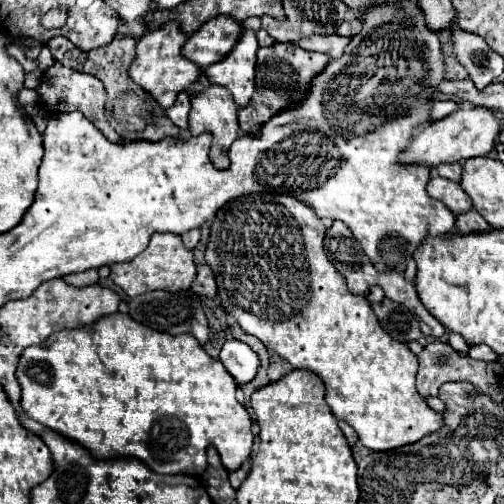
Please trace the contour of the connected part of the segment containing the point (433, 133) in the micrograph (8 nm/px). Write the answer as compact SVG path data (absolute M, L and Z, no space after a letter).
M460 108L450 116L436 120L424 126L420 132L414 134L412 142L400 154L402 164L424 164L428 168L436 168L440 164L464 162L468 158L486 156L494 150L494 138L502 130L502 122L498 114L490 108Z

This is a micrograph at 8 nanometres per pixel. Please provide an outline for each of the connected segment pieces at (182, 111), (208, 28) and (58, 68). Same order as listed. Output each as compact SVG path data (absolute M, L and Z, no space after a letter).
M182 92L178 96L178 102L166 110L168 118L180 128L180 130L186 130L188 128L188 112L190 112L190 98L186 92Z
M214 18L188 38L182 48L182 54L188 60L200 64L200 68L206 68L220 62L232 52L238 38L242 36L242 30L242 24L234 18Z
M56 62L54 66L50 66L42 80L40 86L36 88L36 94L40 96L40 102L44 106L44 110L48 110L50 114L56 112L82 112L86 114L86 118L106 118L106 112L102 108L102 104L106 102L106 90L102 86L102 82L98 82L98 78L90 76L90 74L82 74L82 72L74 72L66 66L62 66L60 62Z

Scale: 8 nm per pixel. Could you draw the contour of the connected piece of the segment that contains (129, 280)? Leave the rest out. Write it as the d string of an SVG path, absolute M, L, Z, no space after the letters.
M154 234L150 238L148 248L142 254L138 254L130 262L112 264L110 268L112 268L110 278L130 298L140 296L144 292L152 292L152 290L166 290L166 292L190 290L190 286L196 278L196 264L194 264L192 252L184 246L182 238L176 234Z

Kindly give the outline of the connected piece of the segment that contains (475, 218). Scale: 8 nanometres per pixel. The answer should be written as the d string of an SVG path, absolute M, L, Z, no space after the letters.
M470 210L470 212L462 214L462 216L456 216L456 226L458 226L460 234L472 234L472 232L490 230L488 222L476 210Z

